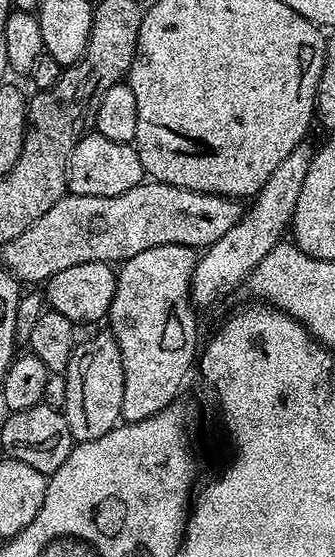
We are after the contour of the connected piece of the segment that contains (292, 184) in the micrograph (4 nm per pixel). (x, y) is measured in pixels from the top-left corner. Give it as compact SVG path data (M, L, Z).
M301 144L270 172L270 180L262 184L260 191L251 199L252 207L243 211L240 222L222 236L214 245L207 247L197 257L196 267L192 273L192 305L212 306L219 298L227 296L251 279L253 272L266 260L266 256L285 237L292 225L292 217L298 204L298 192L302 192L302 180L306 180L306 172L312 163L313 147Z

